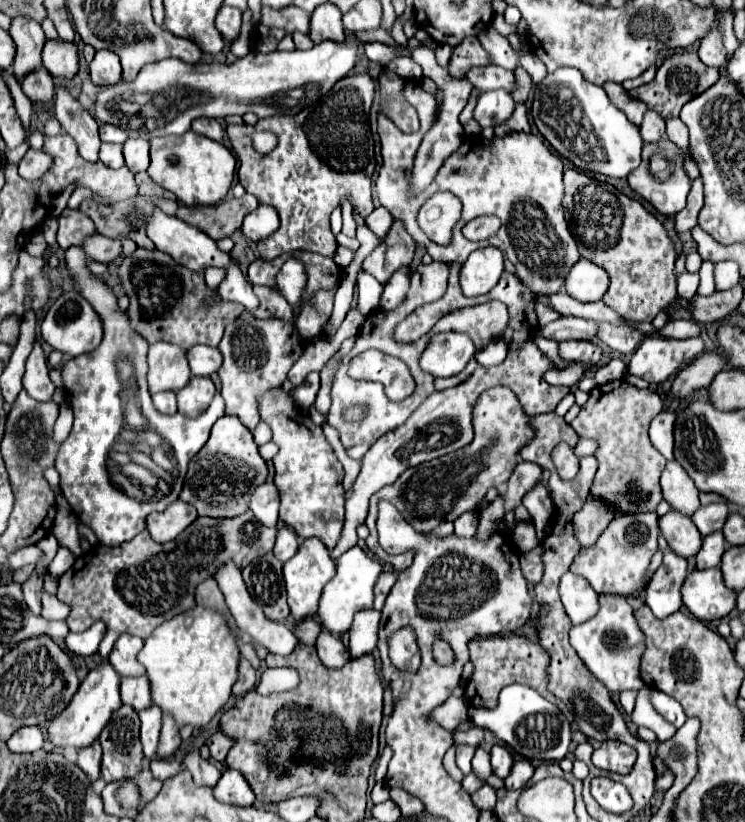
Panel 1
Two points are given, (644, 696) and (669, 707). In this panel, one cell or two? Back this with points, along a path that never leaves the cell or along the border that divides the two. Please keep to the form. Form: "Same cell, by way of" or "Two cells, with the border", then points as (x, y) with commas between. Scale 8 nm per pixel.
Two cells, with the border (652, 689), (651, 702), (653, 703), (653, 708), (678, 729)

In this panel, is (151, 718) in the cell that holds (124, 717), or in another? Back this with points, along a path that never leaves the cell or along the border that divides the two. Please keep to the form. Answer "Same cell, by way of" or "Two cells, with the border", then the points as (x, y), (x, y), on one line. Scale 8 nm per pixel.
Two cells, with the border (138, 711), (140, 718), (140, 741), (142, 744), (142, 751), (144, 754), (145, 762)

